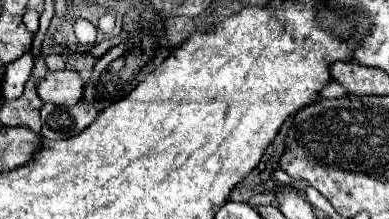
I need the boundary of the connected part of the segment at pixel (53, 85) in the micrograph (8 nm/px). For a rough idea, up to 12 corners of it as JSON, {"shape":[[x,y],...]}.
{"shape":[[72,70],[48,72],[36,84],[42,102],[72,106],[84,80]]}

